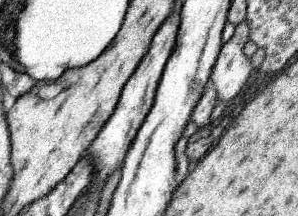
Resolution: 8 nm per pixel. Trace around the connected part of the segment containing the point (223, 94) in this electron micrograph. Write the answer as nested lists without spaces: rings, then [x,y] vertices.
[[[245,18],[235,27],[230,40],[222,44],[222,51],[214,65],[210,79],[217,89],[217,98],[225,105],[232,102],[252,75],[252,63],[243,50],[250,32],[249,21]]]

